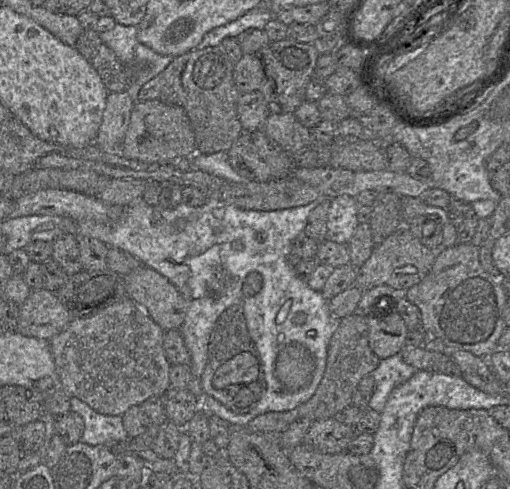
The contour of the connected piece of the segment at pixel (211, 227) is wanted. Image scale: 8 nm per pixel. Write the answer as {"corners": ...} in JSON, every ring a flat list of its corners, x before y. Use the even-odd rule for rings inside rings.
{"corners":[[320,196,304,206,255,211,241,209,212,198,208,198,202,206,190,206,181,202,176,207,168,209,160,207,159,204,149,205,142,197,138,197,125,206,123,215,116,221,104,223,77,221,77,224,80,236,93,237,109,247,127,251,145,266,166,277,179,291,186,301,186,316,179,330,191,356,190,369,193,377,201,379,206,367,208,347,209,351,216,352,218,342,220,352,235,351,230,348,243,344,246,339,246,346,250,348,251,352,236,354,232,361,233,363,240,362,240,365,244,367,243,373,246,373,246,377,250,377,252,374,252,366,255,366,256,369,258,366,259,368,263,366,266,389,258,404,247,414,237,414,209,395,204,395,201,403,201,409,208,414,215,414,232,424,246,426,262,413,287,411,306,402,315,393,323,378,328,345,340,324,340,319,330,313,329,300,322,296,321,291,314,291,305,281,297,277,294,267,288,264,288,254,296,237,304,233,310,211,325,199,333,198],[227,305,234,305,236,309,245,309,243,310,243,321,246,331,245,327,242,331,238,325,231,323,231,317,234,317,235,313,222,314,217,318,218,314,227,310],[213,330,215,333,213,344,209,345,209,335]]}

